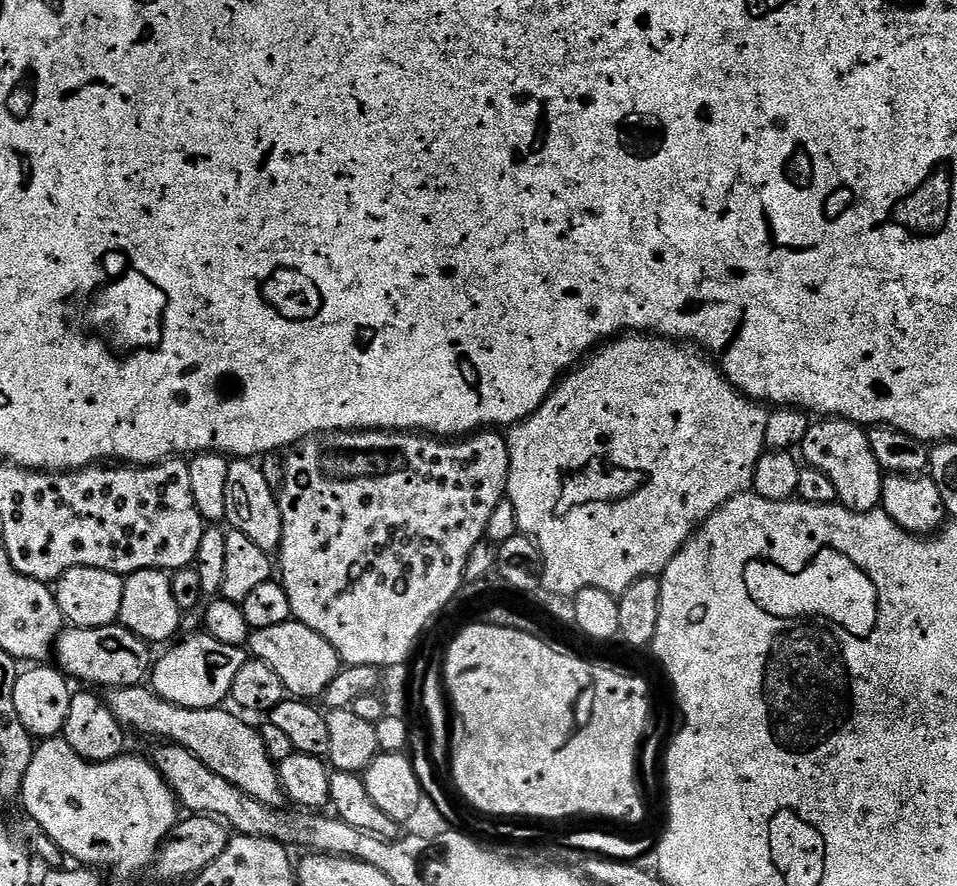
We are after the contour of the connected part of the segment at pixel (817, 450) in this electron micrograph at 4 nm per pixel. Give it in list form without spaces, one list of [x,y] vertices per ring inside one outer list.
[[[820,418],[809,423],[806,438],[798,449],[803,463],[814,470],[822,470],[834,482],[839,503],[855,512],[874,512],[880,508],[885,473],[870,446],[867,431],[853,420]]]

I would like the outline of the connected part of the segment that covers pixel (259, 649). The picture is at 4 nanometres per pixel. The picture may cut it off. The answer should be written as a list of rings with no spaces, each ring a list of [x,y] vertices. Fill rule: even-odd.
[[[295,618],[278,626],[255,629],[248,637],[246,648],[255,659],[272,667],[274,674],[282,678],[285,693],[296,698],[323,697],[336,675],[342,671],[342,661],[334,646],[330,646],[322,634],[310,630],[310,626]]]

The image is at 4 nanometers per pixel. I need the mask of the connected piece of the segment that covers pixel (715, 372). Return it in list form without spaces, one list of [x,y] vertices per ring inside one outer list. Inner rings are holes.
[[[621,334],[595,349],[583,363],[567,373],[533,416],[507,429],[510,470],[506,499],[514,506],[514,514],[518,514],[520,532],[536,541],[540,548],[544,559],[542,584],[545,589],[548,587],[550,591],[567,598],[575,598],[583,588],[597,588],[619,594],[643,576],[659,577],[693,532],[712,513],[730,498],[751,489],[754,470],[766,451],[764,439],[769,409],[763,403],[742,395],[726,379],[723,371],[717,365],[715,368],[707,358],[699,347],[684,342],[653,338],[648,334]]]

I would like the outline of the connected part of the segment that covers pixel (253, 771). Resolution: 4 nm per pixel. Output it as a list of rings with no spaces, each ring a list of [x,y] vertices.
[[[148,686],[118,688],[107,697],[106,703],[118,722],[125,730],[132,728],[144,736],[156,736],[161,741],[177,744],[190,754],[194,754],[203,764],[210,766],[214,774],[226,778],[245,796],[254,798],[272,808],[280,808],[286,795],[280,785],[280,773],[277,761],[266,754],[259,731],[251,728],[244,720],[235,716],[235,711],[227,712],[227,707],[219,708],[183,708],[166,702]]]

